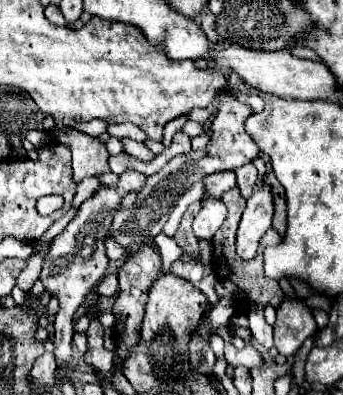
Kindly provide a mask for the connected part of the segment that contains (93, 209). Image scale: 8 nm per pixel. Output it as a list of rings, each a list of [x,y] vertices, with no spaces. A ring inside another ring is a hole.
[[[126,171],[120,175],[120,181],[116,187],[100,187],[90,199],[86,199],[76,217],[68,223],[68,227],[52,241],[50,253],[44,259],[44,267],[40,273],[40,281],[44,283],[46,291],[54,295],[60,301],[60,311],[54,319],[54,357],[60,369],[66,369],[74,357],[72,349],[72,335],[74,335],[74,311],[84,303],[86,295],[106,277],[108,271],[108,257],[104,247],[104,237],[108,235],[108,229],[112,225],[112,215],[116,209],[120,209],[120,199],[128,191],[140,191],[146,183],[144,173],[138,171]]]

